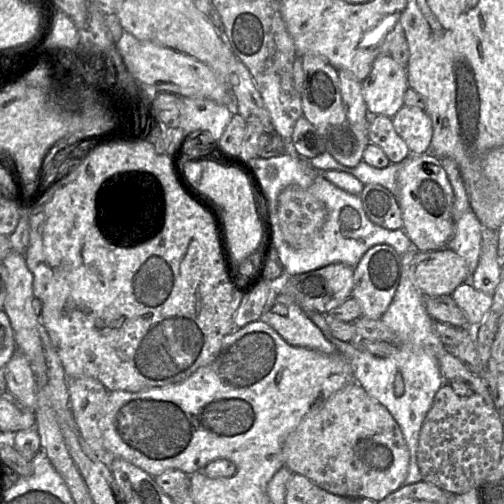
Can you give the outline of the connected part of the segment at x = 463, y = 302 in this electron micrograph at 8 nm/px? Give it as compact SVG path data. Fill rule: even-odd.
M470 281L455 288L451 297L463 311L471 327L478 326L484 320L493 302L492 295L475 289Z

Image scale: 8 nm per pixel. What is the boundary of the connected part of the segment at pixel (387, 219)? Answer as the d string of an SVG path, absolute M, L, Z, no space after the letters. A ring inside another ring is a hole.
M366 184L359 196L371 222L388 230L402 229L400 207L388 189L379 184Z

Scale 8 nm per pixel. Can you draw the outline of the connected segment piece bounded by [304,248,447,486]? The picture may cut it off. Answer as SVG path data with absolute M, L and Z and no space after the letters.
M411 248L401 255L401 275L394 297L381 317L381 321L392 329L400 339L396 354L381 358L370 354L352 342L334 338L326 322L326 315L316 311L304 311L307 317L322 331L324 336L344 355L352 366L353 380L369 396L382 404L393 416L403 434L409 452L409 467L403 486L422 481L417 465L417 451L420 430L432 406L434 396L445 383L441 376L438 355L447 349L434 330L434 320L425 309L424 294L415 286L412 260L419 252Z

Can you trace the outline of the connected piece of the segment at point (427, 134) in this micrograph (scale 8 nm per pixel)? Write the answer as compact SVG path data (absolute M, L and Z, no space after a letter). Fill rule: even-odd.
M404 105L393 117L393 126L409 147L410 154L430 152L433 124L423 109Z

